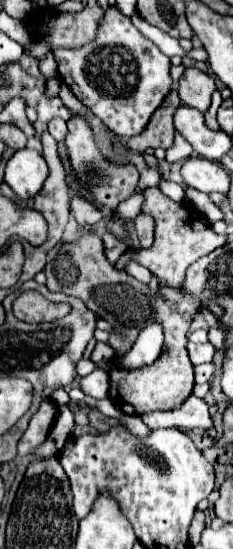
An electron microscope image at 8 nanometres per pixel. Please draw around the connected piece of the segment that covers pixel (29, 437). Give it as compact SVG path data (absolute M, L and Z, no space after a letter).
M46 398L42 402L40 410L32 416L28 430L24 432L24 436L18 442L18 454L20 456L34 452L38 446L42 446L46 442L54 418L56 418L56 404L50 398Z

